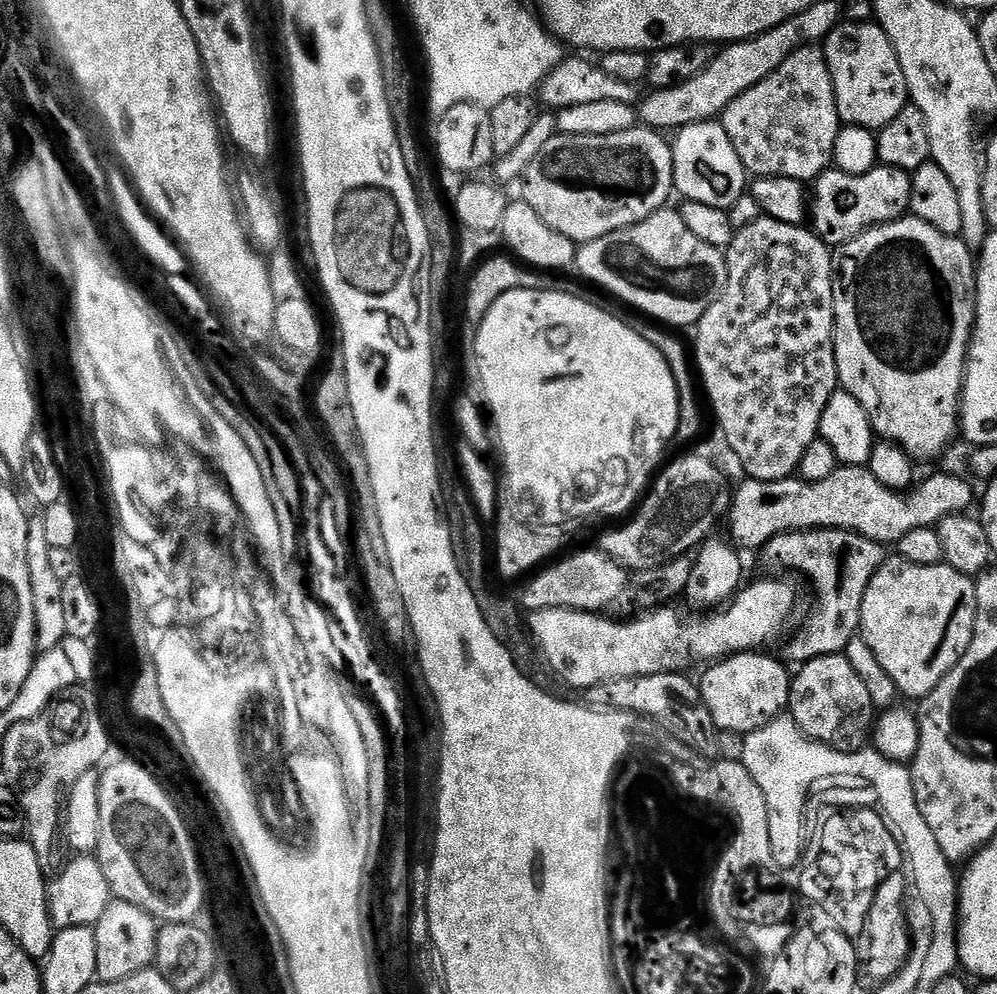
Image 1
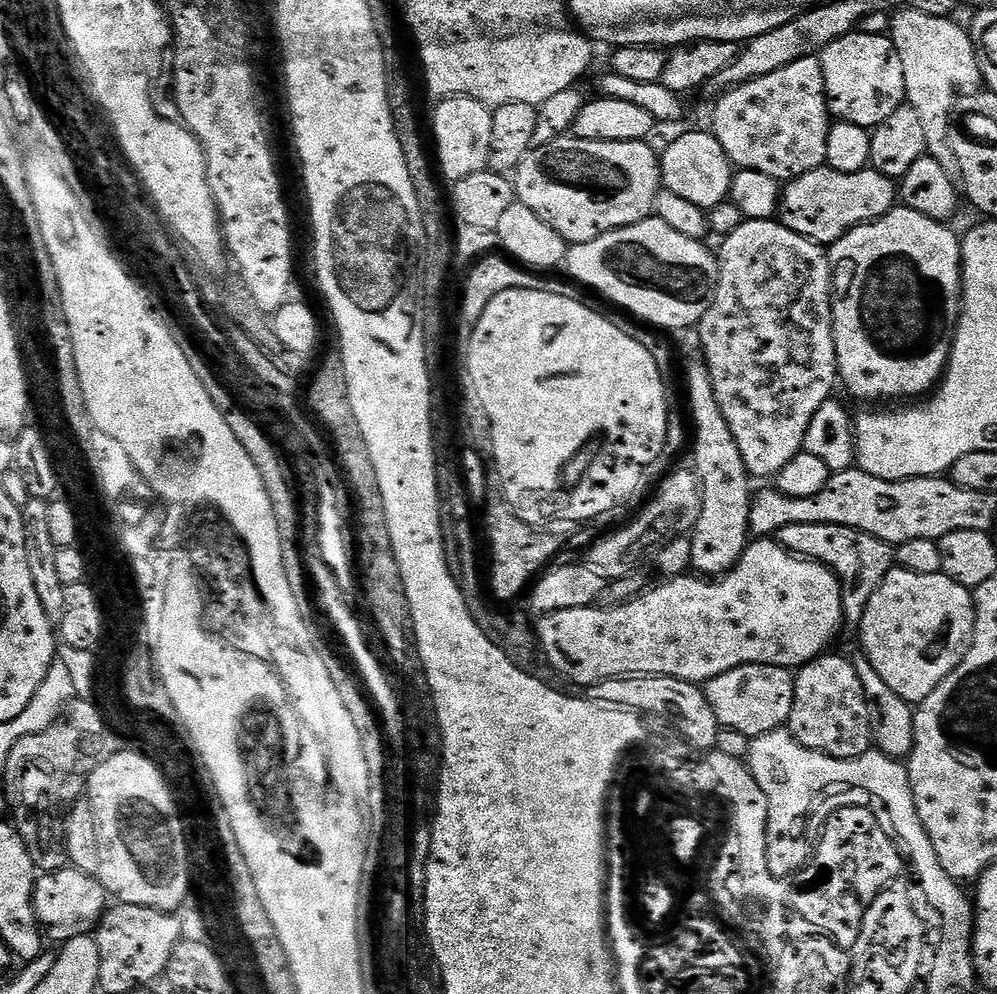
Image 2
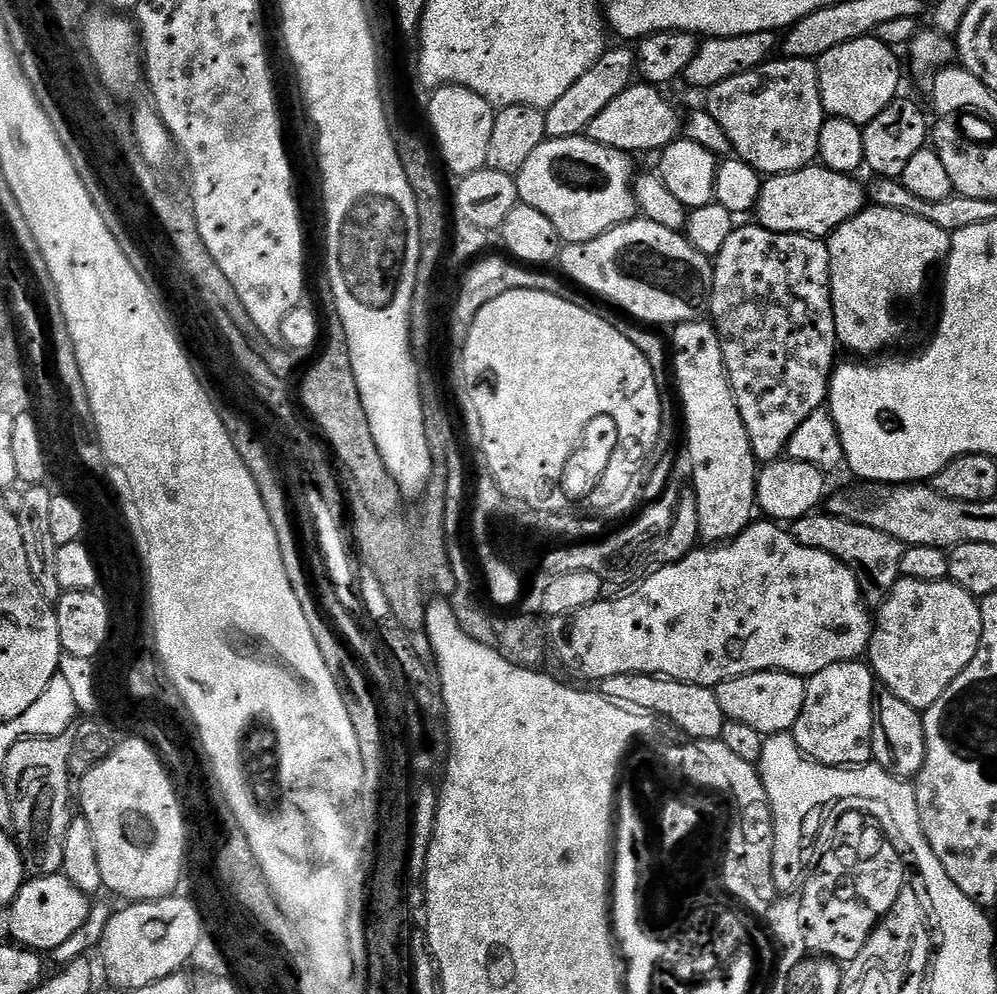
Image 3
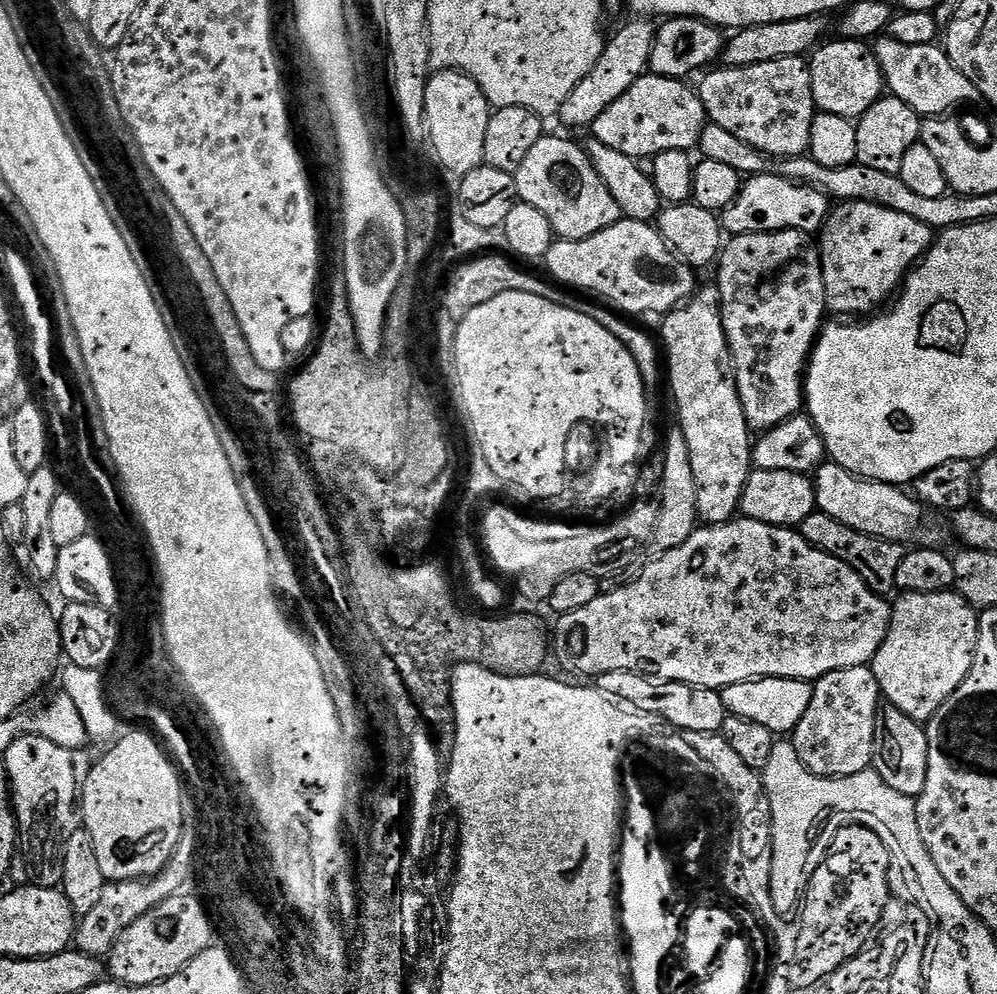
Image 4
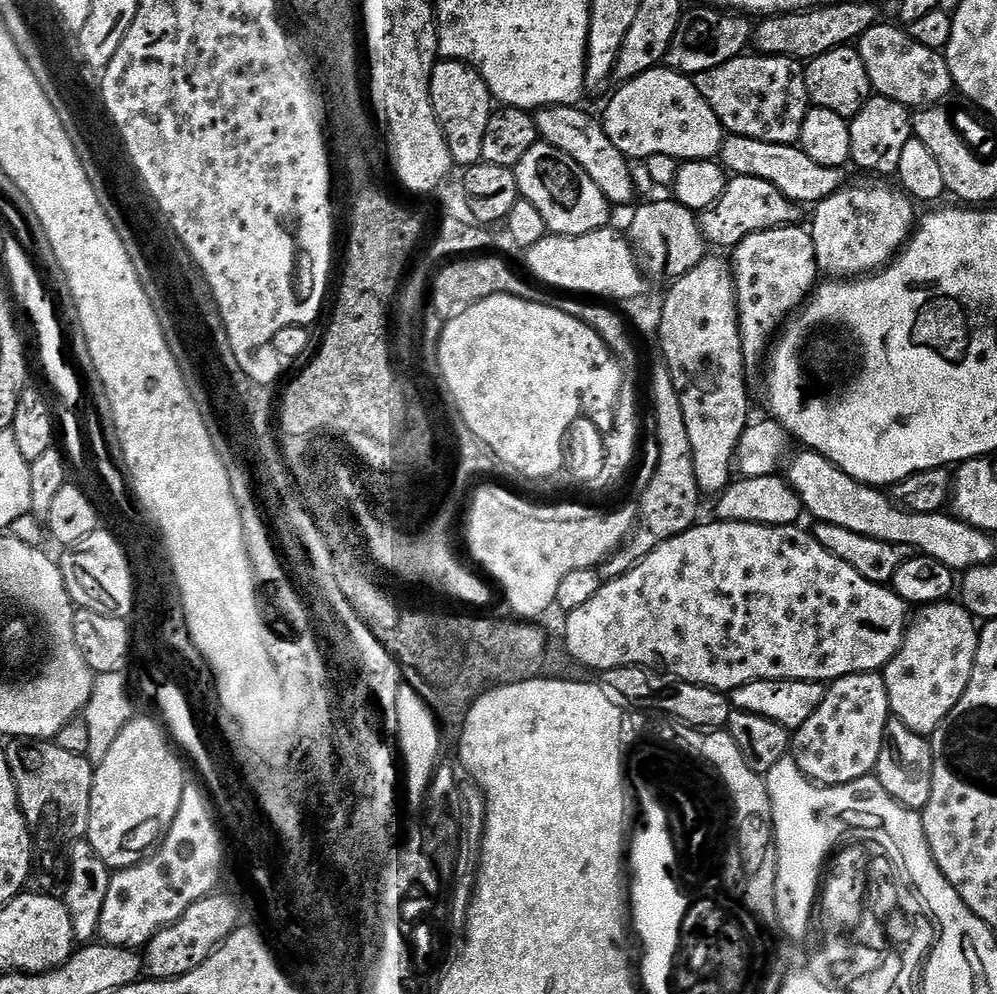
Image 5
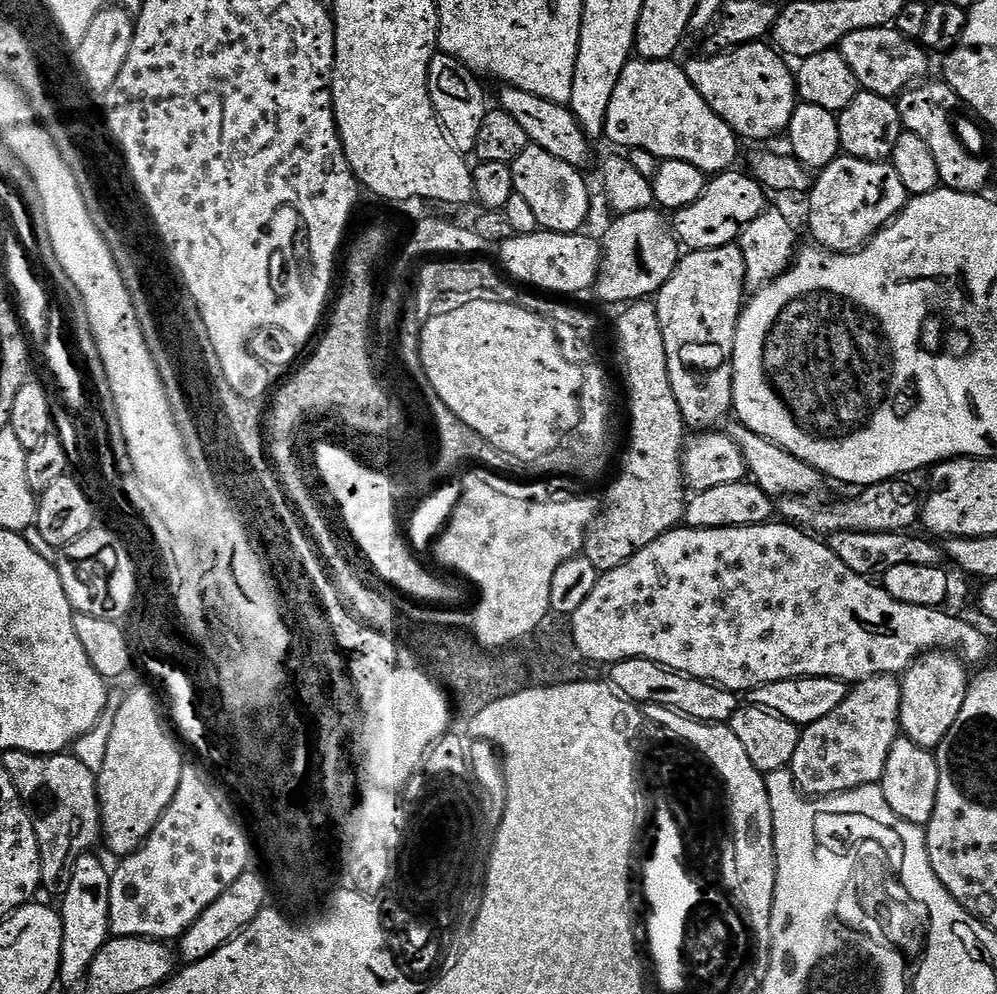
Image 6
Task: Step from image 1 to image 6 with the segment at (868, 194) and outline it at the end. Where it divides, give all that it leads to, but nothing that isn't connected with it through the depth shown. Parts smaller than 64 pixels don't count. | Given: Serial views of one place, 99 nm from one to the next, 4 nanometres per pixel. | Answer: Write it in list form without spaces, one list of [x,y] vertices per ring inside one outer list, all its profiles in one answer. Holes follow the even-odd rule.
[[[736,171],[715,173],[705,183],[699,198],[690,202],[690,206],[675,209],[670,223],[677,240],[685,249],[697,252],[735,244],[744,233],[744,228],[769,207],[770,196],[764,187],[747,171]]]

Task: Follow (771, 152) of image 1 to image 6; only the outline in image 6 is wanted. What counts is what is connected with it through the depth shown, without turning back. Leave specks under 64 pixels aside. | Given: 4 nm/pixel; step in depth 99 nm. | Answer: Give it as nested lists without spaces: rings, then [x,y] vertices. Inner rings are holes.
[[[771,43],[743,44],[741,48],[708,55],[712,56],[685,63],[684,73],[690,78],[690,86],[706,98],[706,106],[733,128],[737,137],[745,141],[772,140],[779,132],[787,133],[798,103],[796,77],[793,69],[788,69],[789,61]]]

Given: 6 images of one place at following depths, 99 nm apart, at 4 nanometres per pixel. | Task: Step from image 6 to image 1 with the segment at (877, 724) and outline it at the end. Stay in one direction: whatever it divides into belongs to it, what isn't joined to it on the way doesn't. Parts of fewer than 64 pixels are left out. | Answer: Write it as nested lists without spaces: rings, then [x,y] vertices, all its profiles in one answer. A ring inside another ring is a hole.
[[[837,654],[807,660],[799,665],[797,672],[800,673],[792,676],[792,689],[787,711],[792,721],[800,727],[802,735],[810,740],[816,740],[819,744],[825,744],[827,748],[833,748],[836,752],[861,752],[874,732],[874,705],[862,678],[858,678],[854,666],[850,666],[848,657]]]

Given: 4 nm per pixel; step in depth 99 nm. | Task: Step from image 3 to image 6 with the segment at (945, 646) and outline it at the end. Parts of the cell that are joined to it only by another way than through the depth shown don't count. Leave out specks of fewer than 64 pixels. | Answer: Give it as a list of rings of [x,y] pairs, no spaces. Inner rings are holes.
[[[943,650],[924,653],[900,680],[901,733],[918,742],[918,746],[935,750],[958,719],[962,702],[966,702],[969,683],[969,669],[959,656]]]

